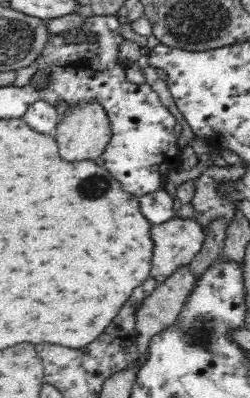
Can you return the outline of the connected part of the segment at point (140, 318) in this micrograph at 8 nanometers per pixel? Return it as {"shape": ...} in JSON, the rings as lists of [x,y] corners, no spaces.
{"shape":[[[188,265],[177,268],[145,299],[143,307],[137,311],[134,331],[134,340],[141,354],[147,353],[151,337],[177,321],[197,280]]]}

